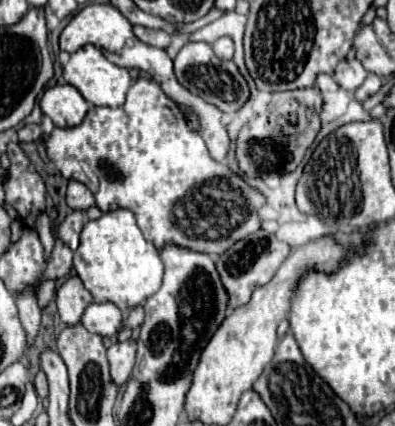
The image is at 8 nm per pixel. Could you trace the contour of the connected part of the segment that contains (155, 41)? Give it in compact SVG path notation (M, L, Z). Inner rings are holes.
M133 27L135 35L143 41L143 43L149 43L153 47L159 47L159 49L167 49L169 43L171 43L171 35L161 31L161 29L147 29L147 27Z

